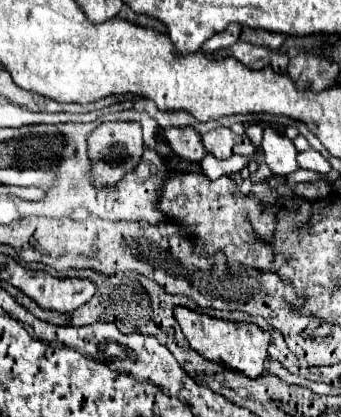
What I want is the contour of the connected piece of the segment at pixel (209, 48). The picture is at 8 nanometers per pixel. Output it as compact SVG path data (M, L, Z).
M228 24L222 32L214 34L210 40L206 40L206 44L202 44L202 52L204 54L214 54L214 52L220 52L220 50L232 46L234 42L238 42L240 30L242 30L240 24Z

